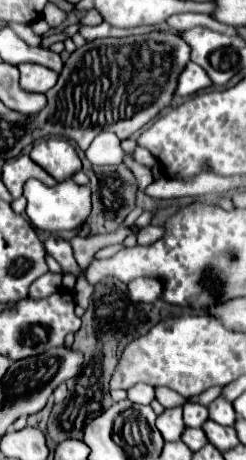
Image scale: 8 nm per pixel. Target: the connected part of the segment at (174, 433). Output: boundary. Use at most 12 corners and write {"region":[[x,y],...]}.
{"region":[[182,408],[160,414],[156,426],[166,442],[178,442],[186,424]]}

